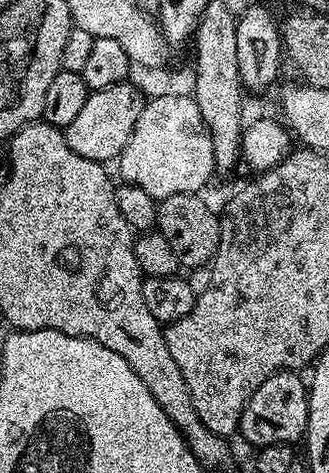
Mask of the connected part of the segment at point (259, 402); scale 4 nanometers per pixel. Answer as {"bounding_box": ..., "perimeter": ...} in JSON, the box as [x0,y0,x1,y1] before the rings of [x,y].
{"bounding_box":[239,370,309,448],"perimeter":[[[280,370],[274,376],[258,384],[258,392],[250,396],[244,406],[240,421],[239,437],[244,437],[252,448],[270,444],[296,444],[308,433],[308,391],[309,387],[300,379],[299,373],[291,370]]]}

